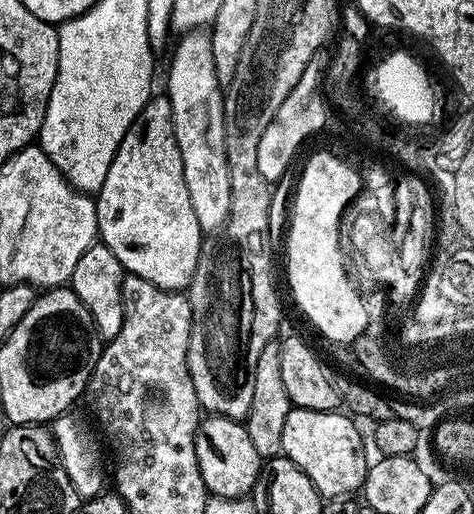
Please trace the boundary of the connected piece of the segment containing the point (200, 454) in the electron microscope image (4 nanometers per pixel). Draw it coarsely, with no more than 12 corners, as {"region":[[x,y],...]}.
{"region":[[203,417],[194,447],[213,497],[244,498],[264,460],[245,425]]}

